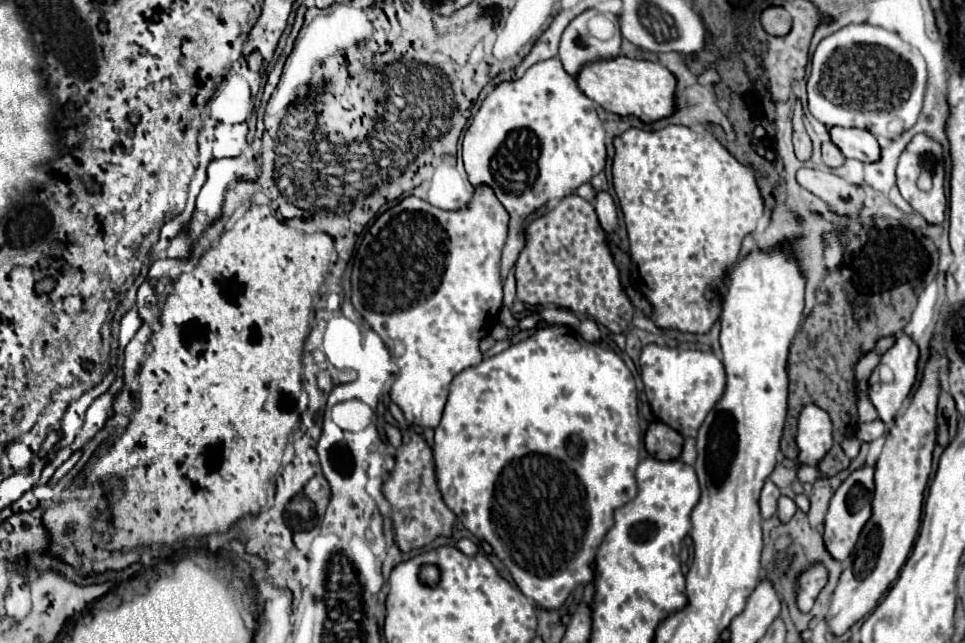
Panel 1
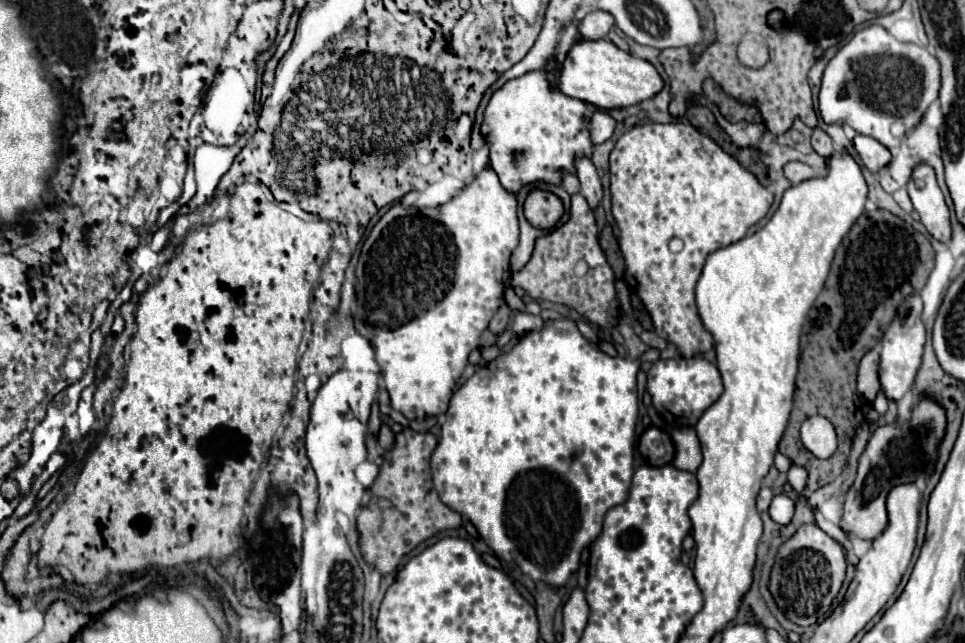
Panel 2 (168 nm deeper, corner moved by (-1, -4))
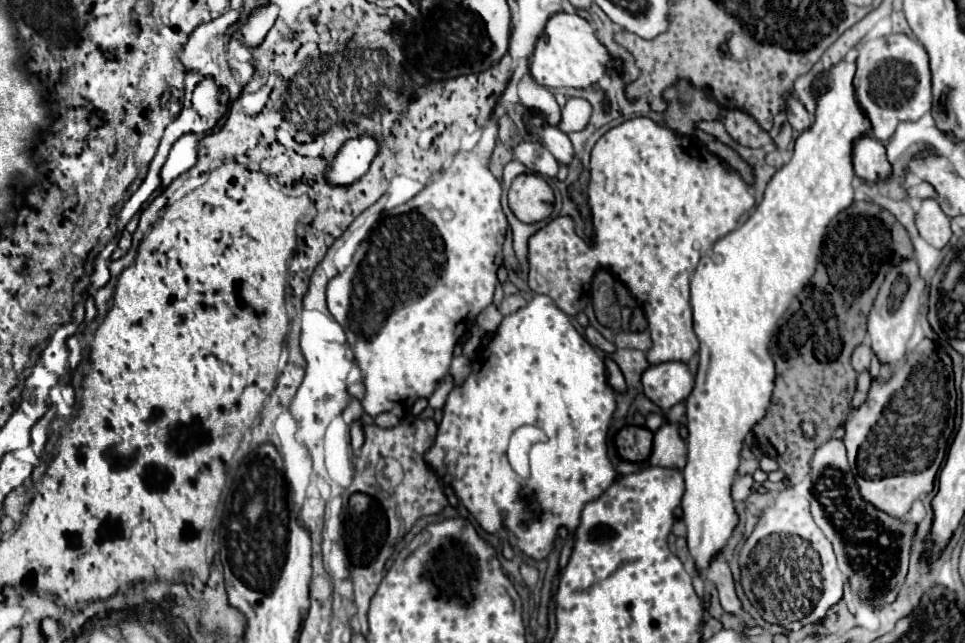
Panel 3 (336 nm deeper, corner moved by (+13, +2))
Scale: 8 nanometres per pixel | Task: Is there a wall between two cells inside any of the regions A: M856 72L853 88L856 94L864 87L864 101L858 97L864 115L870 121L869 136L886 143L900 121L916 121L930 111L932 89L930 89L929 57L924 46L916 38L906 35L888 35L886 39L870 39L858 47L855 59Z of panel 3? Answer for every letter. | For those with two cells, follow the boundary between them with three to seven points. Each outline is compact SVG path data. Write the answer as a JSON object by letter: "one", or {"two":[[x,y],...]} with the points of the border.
{"A":"one"}

